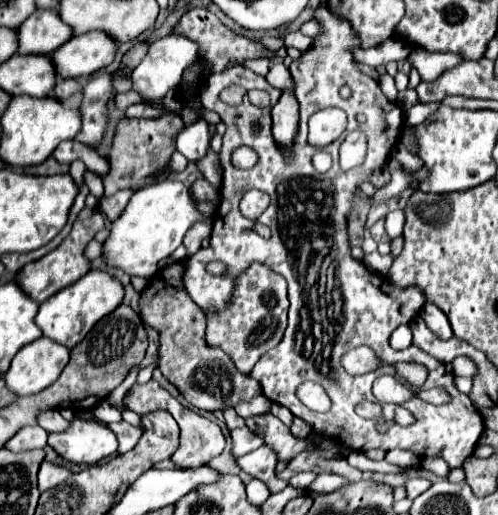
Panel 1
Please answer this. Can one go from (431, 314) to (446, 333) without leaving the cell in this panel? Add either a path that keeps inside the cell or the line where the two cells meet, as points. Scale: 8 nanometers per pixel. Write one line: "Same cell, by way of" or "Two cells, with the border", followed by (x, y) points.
Same cell, by way of (442, 322)

